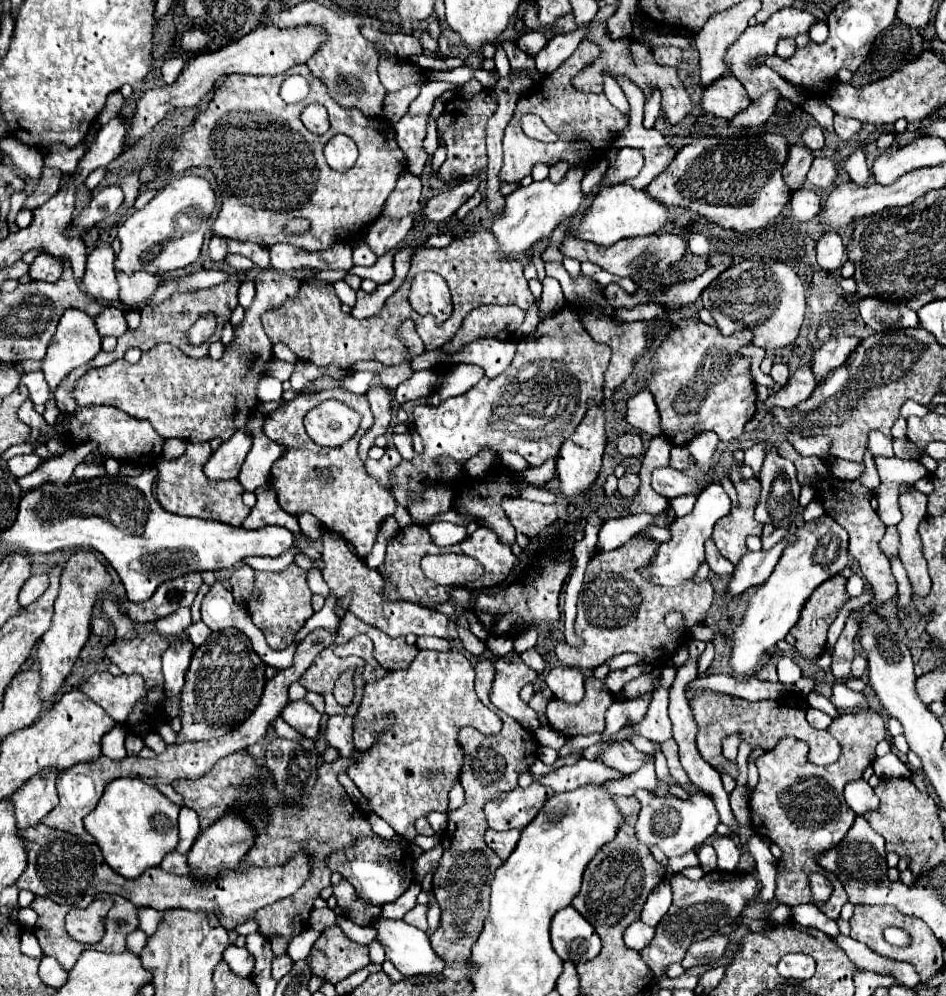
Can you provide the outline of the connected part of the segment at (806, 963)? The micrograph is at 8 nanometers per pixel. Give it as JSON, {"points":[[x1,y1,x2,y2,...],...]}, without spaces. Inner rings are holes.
{"points":[[787,953,779,961,777,971,781,977,793,977,793,979,811,977,811,973,815,971,815,961,805,953]]}

